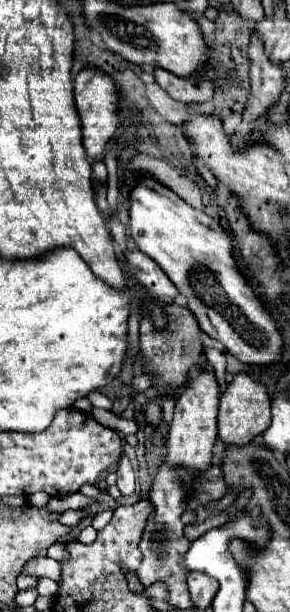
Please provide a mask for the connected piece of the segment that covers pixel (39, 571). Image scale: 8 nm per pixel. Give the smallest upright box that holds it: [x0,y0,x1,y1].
[25,557,61,581]

